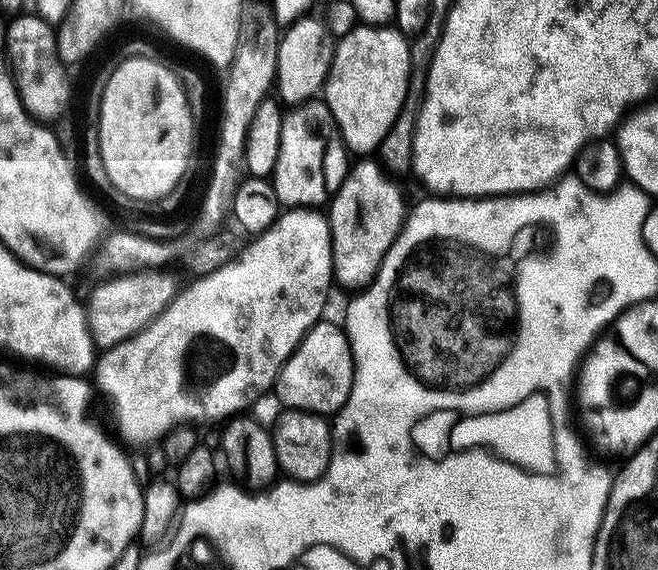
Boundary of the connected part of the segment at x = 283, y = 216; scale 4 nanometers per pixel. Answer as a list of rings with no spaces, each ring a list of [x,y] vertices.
[[[293,208],[281,211],[276,221],[253,240],[256,240],[253,244],[252,241],[245,243],[244,251],[237,258],[229,261],[228,264],[214,270],[208,276],[193,279],[193,284],[189,288],[181,287],[171,302],[165,306],[164,311],[151,324],[145,326],[136,336],[107,349],[101,355],[104,357],[101,360],[99,357],[95,361],[94,377],[96,376],[97,382],[100,383],[101,390],[112,399],[112,408],[116,411],[116,424],[126,439],[133,440],[136,444],[148,446],[159,441],[170,429],[188,426],[196,422],[192,420],[220,420],[219,422],[224,422],[243,413],[267,388],[269,391],[275,385],[276,378],[280,375],[282,366],[290,358],[290,354],[294,354],[294,350],[302,342],[302,338],[307,332],[320,323],[325,315],[324,303],[328,300],[328,291],[334,288],[332,235],[330,234],[327,215],[323,211],[311,208]]]

